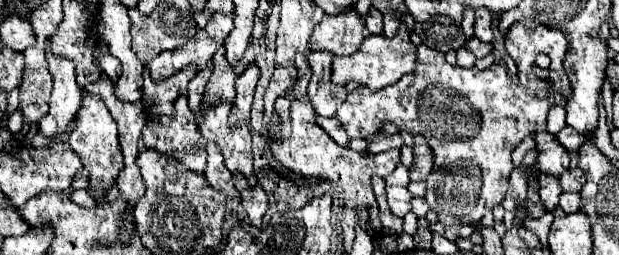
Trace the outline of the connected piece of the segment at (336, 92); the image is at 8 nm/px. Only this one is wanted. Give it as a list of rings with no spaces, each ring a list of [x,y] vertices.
[[[320,50],[308,56],[312,68],[312,80],[308,84],[310,102],[320,116],[336,116],[336,108],[347,98],[346,86],[335,85],[330,82],[330,66],[334,54]]]

